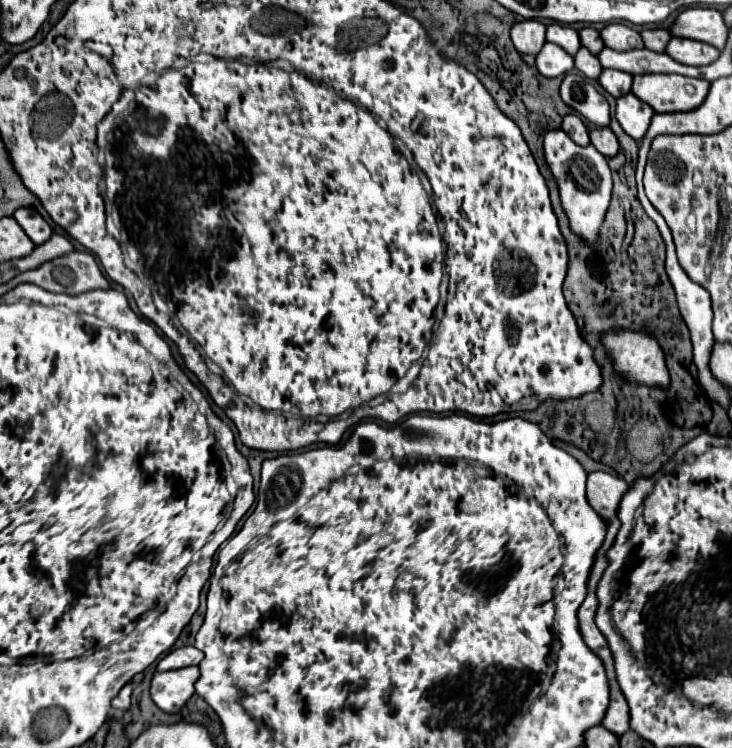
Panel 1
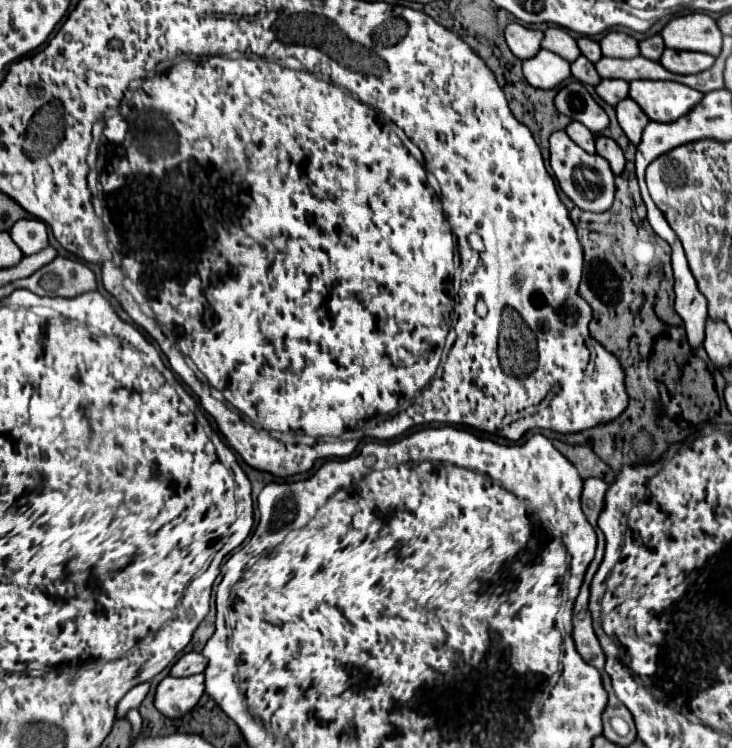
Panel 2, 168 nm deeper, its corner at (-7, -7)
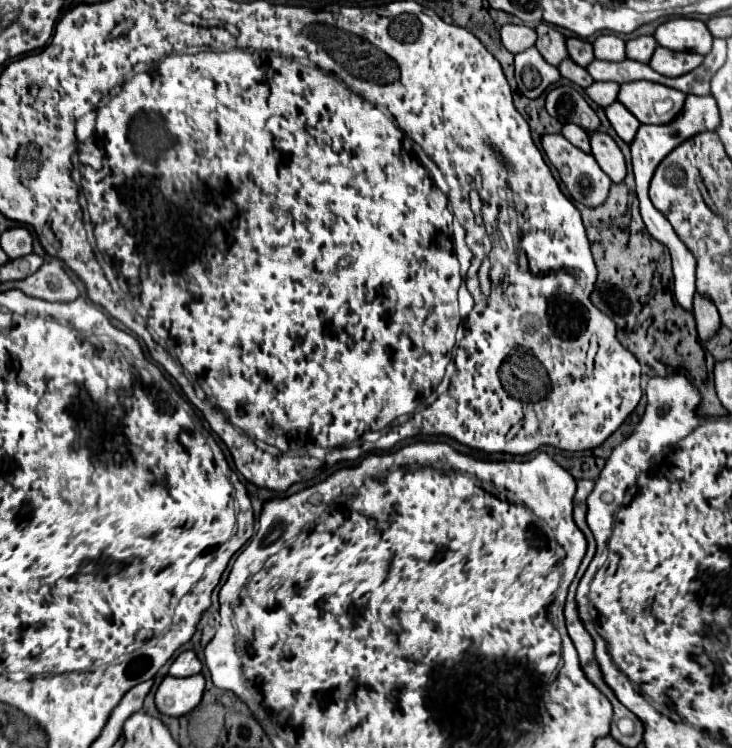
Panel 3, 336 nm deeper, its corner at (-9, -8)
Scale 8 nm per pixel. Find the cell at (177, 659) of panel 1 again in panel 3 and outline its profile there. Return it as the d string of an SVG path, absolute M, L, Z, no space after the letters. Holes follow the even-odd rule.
M185 650L175 658L175 662L169 668L169 674L171 676L193 676L193 674L199 674L201 668L203 666L201 666L199 658L195 656L195 652Z

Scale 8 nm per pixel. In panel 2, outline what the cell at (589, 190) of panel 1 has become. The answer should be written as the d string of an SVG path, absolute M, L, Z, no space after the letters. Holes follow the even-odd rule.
M555 131L549 137L549 151L551 151L551 169L563 189L563 193L583 211L591 213L603 213L613 205L613 173L607 161L599 155L589 155L585 153L579 145L575 145L565 131Z

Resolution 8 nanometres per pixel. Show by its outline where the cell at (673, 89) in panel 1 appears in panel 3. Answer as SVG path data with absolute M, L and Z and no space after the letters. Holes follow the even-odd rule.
M655 82L621 84L617 100L633 112L641 124L669 124L683 108L687 94Z

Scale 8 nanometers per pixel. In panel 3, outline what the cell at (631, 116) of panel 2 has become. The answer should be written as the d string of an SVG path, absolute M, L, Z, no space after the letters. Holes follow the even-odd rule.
M613 102L611 106L607 106L605 114L607 114L611 126L615 128L617 136L623 138L627 144L631 144L639 126L641 126L641 122L621 102Z

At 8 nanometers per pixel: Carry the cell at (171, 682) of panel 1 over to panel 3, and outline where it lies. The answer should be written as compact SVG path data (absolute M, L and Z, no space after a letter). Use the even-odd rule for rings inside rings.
M203 674L187 678L167 676L155 694L157 710L167 716L183 716L201 702L203 690L205 690Z

